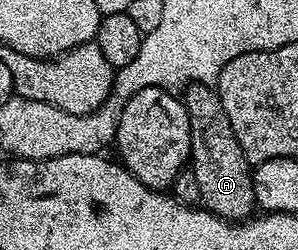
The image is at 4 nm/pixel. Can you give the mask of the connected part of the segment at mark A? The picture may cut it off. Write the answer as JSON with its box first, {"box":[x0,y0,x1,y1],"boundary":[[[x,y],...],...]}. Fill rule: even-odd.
{"box":[182,84,257,220],"boundary":[[[190,84],[183,89],[182,99],[190,118],[190,171],[198,178],[200,204],[223,220],[249,219],[252,208],[257,207],[252,189],[253,169],[242,154],[242,146],[238,146],[238,138],[234,138],[230,118],[226,118],[226,110],[222,110],[222,98],[211,84]]]}

